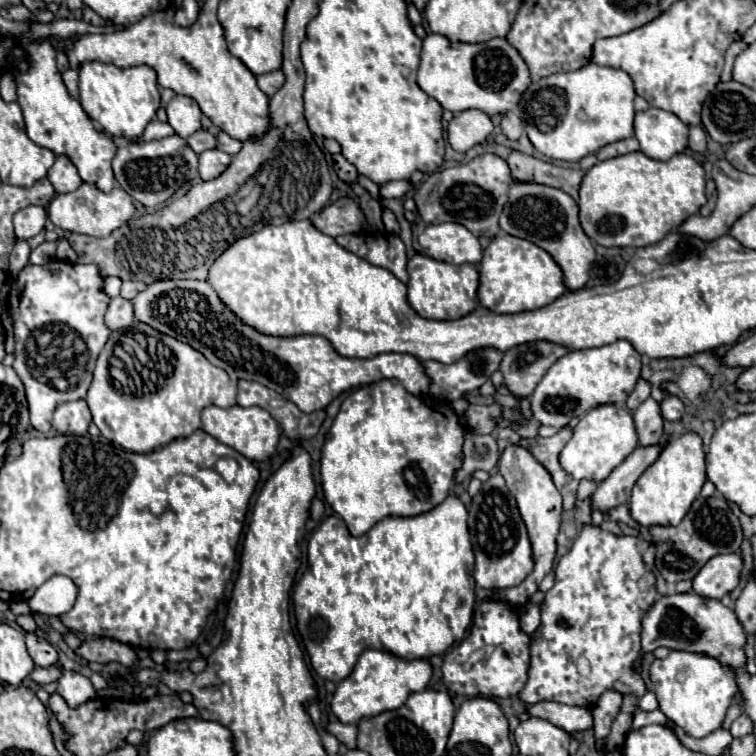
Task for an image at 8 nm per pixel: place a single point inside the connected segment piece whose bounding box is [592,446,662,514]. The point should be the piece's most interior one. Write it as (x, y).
(615, 490)

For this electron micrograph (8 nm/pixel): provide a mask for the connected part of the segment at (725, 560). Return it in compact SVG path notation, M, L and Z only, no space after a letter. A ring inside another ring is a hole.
M718 554L710 558L692 580L692 592L702 598L720 600L738 586L742 570L740 554Z

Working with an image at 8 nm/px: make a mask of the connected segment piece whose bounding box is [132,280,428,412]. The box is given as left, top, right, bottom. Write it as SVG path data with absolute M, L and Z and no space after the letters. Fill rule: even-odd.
M160 280L142 290L134 300L138 322L168 334L202 352L210 364L228 372L232 380L254 380L294 402L302 412L326 408L340 392L378 380L398 380L416 396L428 394L428 376L422 362L410 354L378 354L374 358L344 358L324 336L268 336L244 324L202 280Z

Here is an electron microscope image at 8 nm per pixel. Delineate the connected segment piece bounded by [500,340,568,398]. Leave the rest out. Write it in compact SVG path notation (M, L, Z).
M530 342L522 346L514 346L504 352L504 360L500 362L500 370L504 374L504 386L520 398L528 398L536 384L542 380L546 370L566 354L562 346L552 342Z

